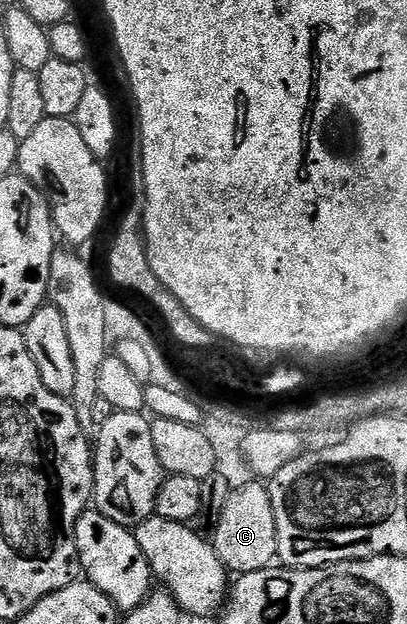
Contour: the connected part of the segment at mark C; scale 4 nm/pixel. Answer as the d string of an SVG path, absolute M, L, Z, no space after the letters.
M261 481L238 486L229 495L219 517L219 525L211 533L211 542L226 572L246 575L274 566L277 559L277 526L275 509L271 509L268 486Z

